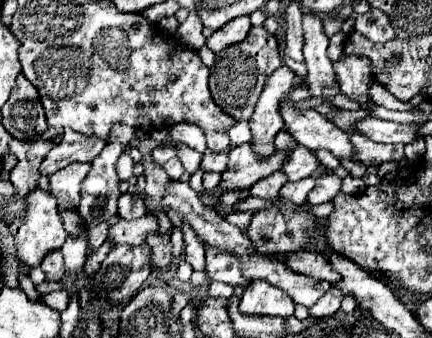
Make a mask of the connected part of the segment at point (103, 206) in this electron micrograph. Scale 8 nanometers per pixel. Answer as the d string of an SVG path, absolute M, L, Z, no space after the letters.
M112 126L112 132L106 140L106 148L94 158L92 166L90 166L90 172L88 176L84 178L82 182L82 200L80 200L80 206L78 206L78 212L82 212L82 218L86 220L86 226L88 228L94 228L102 222L106 222L108 218L112 218L116 212L118 212L118 198L120 198L120 180L116 176L116 170L114 170L114 164L118 160L118 156L122 152L126 152L128 148L128 142L136 138L134 130L130 126Z

